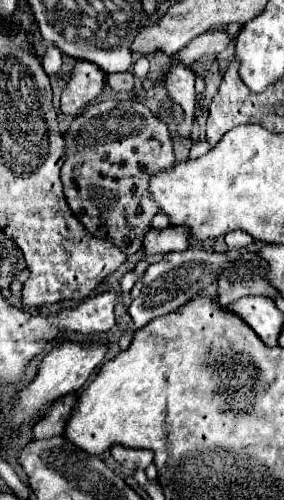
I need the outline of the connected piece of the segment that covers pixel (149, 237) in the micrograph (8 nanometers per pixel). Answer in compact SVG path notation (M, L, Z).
M167 227L163 231L151 229L143 237L143 259L151 255L165 255L169 251L185 251L189 247L187 227Z

